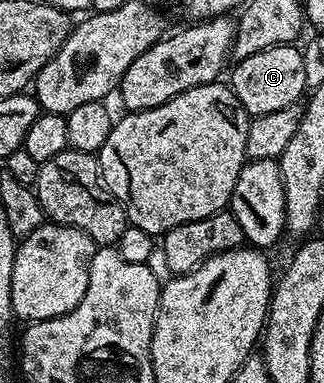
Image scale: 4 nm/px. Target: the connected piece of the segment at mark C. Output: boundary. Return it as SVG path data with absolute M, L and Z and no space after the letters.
M290 44L261 50L249 58L238 61L234 67L230 69L232 72L229 87L235 91L241 106L251 118L298 105L308 91L302 51Z

